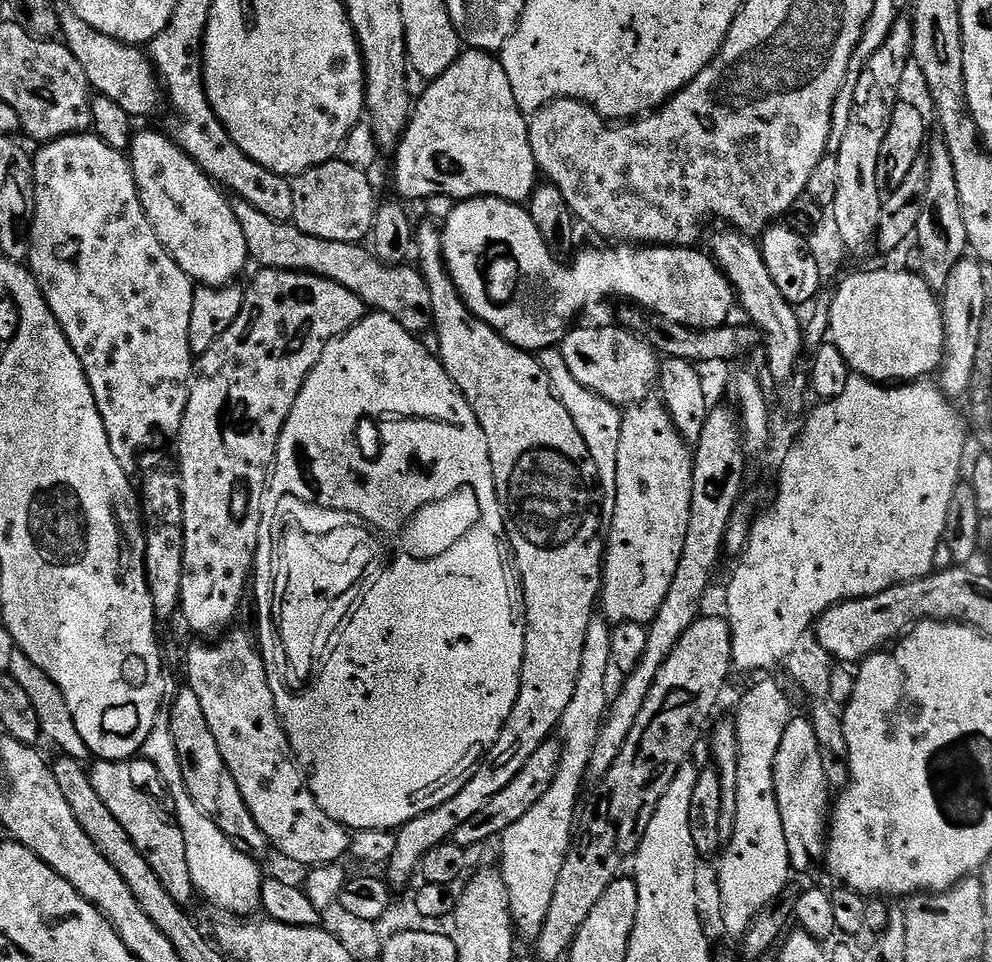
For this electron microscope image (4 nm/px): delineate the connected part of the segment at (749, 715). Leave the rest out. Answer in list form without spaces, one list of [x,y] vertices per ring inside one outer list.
[[[760,680],[739,701],[744,707],[744,716],[735,713],[737,738],[740,741],[740,757],[734,785],[737,794],[737,822],[734,823],[732,840],[727,841],[724,857],[718,865],[720,882],[720,900],[722,918],[725,926],[739,934],[747,932],[752,920],[760,911],[776,899],[784,888],[789,887],[788,875],[793,875],[792,857],[788,855],[788,839],[782,822],[780,806],[776,801],[776,770],[775,762],[778,748],[782,746],[782,736],[786,734],[788,721],[794,715],[792,704],[776,680]]]

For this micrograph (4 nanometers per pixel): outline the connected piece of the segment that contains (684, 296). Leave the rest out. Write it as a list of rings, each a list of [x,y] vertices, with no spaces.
[[[630,246],[630,254],[620,256],[622,262],[616,278],[618,288],[622,290],[619,297],[621,301],[628,302],[634,300],[641,309],[649,308],[652,312],[657,312],[660,318],[665,321],[672,321],[676,324],[684,324],[692,329],[723,328],[733,318],[732,307],[737,307],[738,297],[732,287],[731,281],[721,272],[720,265],[716,263],[711,255],[696,252],[692,246]]]

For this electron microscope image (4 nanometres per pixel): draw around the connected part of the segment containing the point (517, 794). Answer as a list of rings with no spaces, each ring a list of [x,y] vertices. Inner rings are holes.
[[[549,738],[544,741],[542,746],[538,746],[538,750],[534,750],[534,754],[530,754],[530,762],[526,762],[526,766],[522,766],[522,770],[518,770],[516,777],[498,794],[494,794],[494,798],[488,800],[487,806],[478,814],[474,814],[474,818],[462,822],[462,826],[456,828],[455,843],[473,846],[472,844],[480,844],[483,840],[490,839],[491,836],[499,837],[507,828],[514,826],[514,822],[518,822],[518,818],[522,818],[522,814],[526,814],[538,803],[542,794],[546,794],[546,790],[550,790],[556,772],[560,768],[562,748],[557,741],[556,744],[554,741],[555,739]]]

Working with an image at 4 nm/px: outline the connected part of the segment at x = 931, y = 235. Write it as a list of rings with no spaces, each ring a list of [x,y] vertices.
[[[938,142],[933,146],[932,152],[930,148],[928,156],[930,162],[928,189],[923,196],[922,210],[915,233],[928,260],[922,275],[933,291],[942,292],[947,288],[949,278],[959,265],[957,263],[965,252],[967,254],[970,245],[960,200],[962,186],[958,174],[957,176],[955,174],[956,164],[952,154],[944,143]]]

